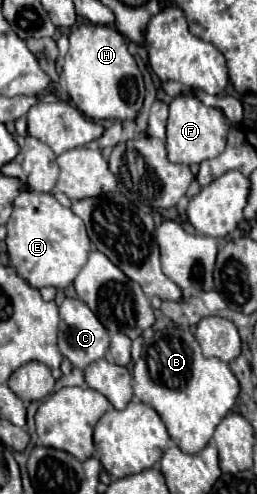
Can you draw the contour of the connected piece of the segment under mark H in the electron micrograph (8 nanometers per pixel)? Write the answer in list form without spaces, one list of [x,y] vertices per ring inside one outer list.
[[[81,24],[69,34],[69,52],[63,64],[63,78],[73,104],[91,120],[131,122],[139,116],[145,100],[143,76],[127,50],[125,36],[113,26]]]

